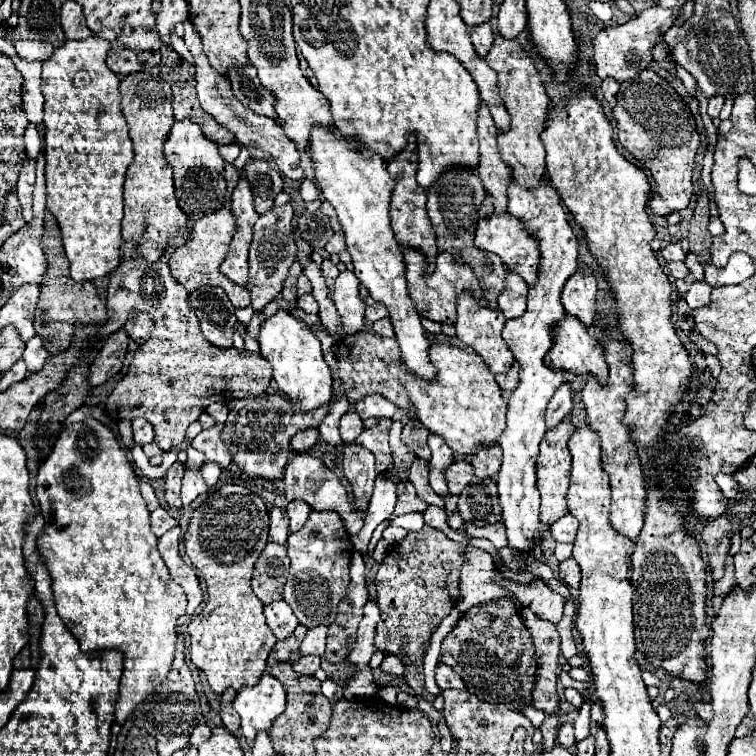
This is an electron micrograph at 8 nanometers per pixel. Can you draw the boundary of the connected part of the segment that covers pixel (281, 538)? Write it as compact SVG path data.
M272 508L269 511L269 537L278 542L278 544L286 544L288 540L288 514L286 510L280 508Z

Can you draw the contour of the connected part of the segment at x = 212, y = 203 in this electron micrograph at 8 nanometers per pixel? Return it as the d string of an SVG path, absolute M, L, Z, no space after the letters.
M190 120L176 122L172 126L172 132L168 134L164 154L166 154L168 164L174 170L176 200L178 200L182 212L188 216L188 220L196 222L222 208L224 194L226 194L224 160L218 154L218 146L202 134L198 124L190 122Z

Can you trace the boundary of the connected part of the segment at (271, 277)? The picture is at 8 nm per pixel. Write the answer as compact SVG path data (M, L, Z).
M286 202L280 208L272 208L266 214L258 218L254 224L254 238L250 244L250 280L246 284L246 290L252 296L252 308L260 312L268 302L272 302L278 292L282 290L282 284L288 276L288 268L296 260L296 242L292 234L292 204Z

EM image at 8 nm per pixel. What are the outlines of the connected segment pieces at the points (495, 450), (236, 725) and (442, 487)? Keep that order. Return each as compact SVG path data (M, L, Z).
M494 444L492 448L476 448L476 454L470 456L470 462L478 478L496 476L502 462L502 448L498 444Z
M227 688L226 692L222 694L222 708L220 708L220 716L222 716L222 724L230 730L232 734L236 730L240 730L240 716L236 714L236 710L232 708L232 698L236 696L237 692L232 688Z
M430 434L428 436L428 446L432 450L432 460L430 460L430 486L434 488L436 494L442 498L448 496L448 486L444 482L444 468L448 468L450 460L454 460L454 452L446 446L444 438Z

